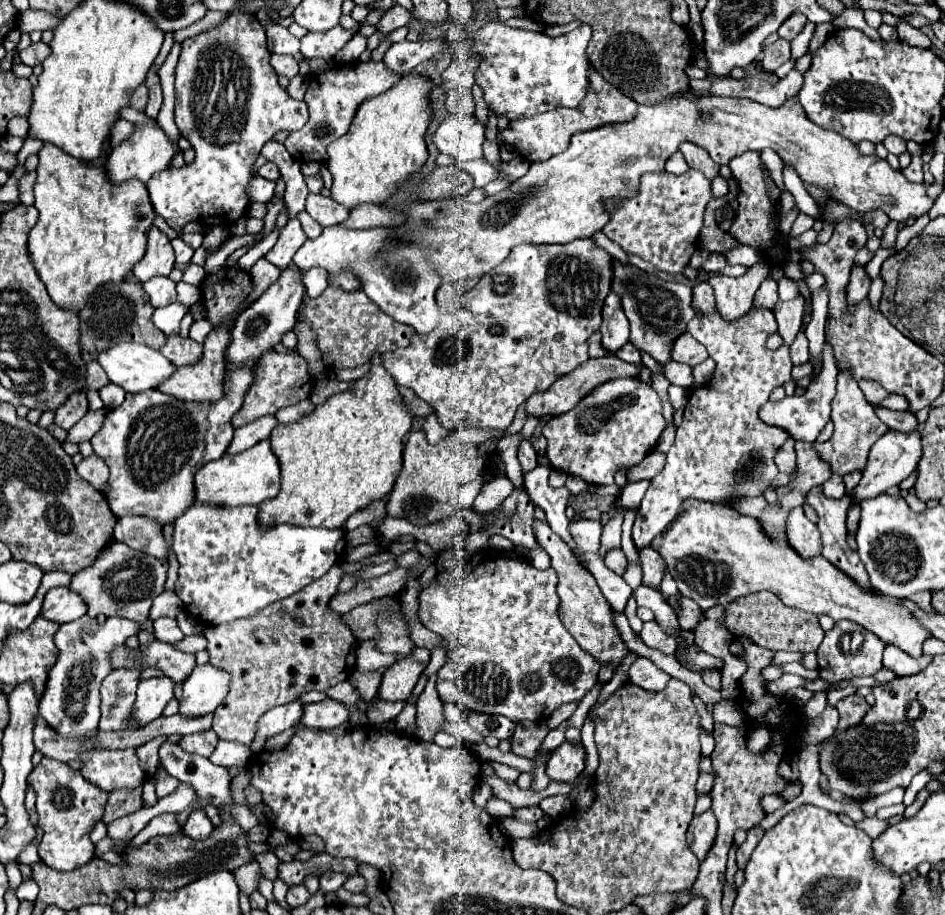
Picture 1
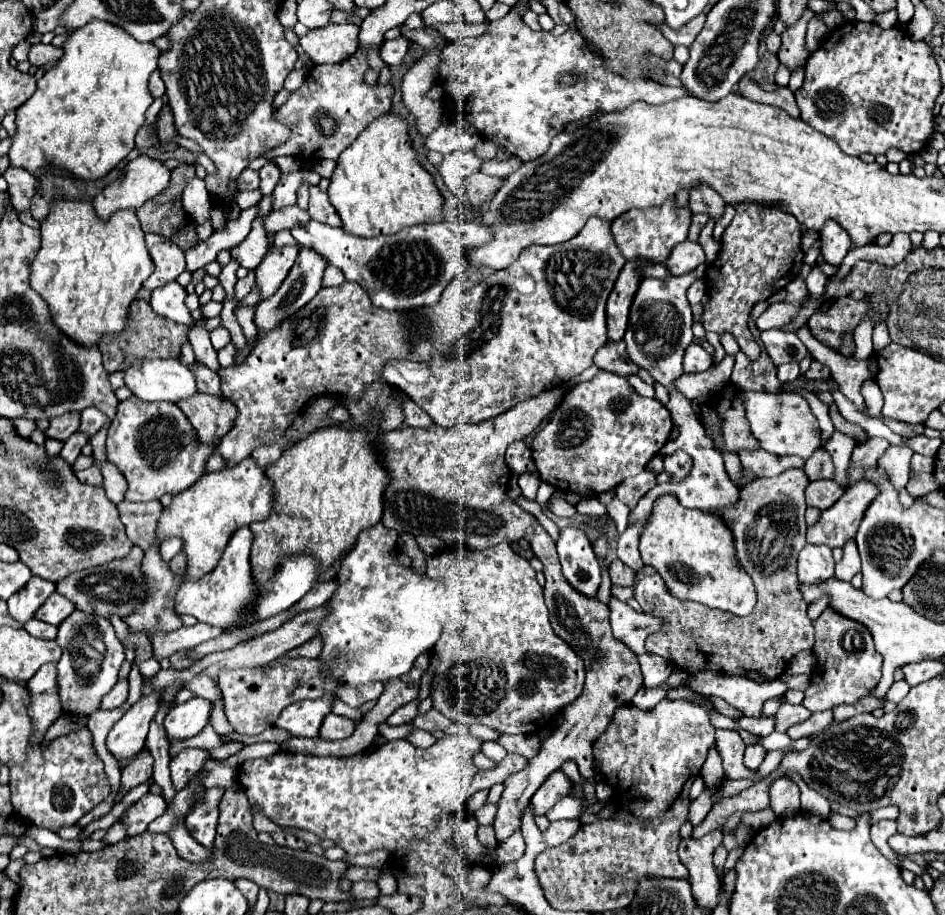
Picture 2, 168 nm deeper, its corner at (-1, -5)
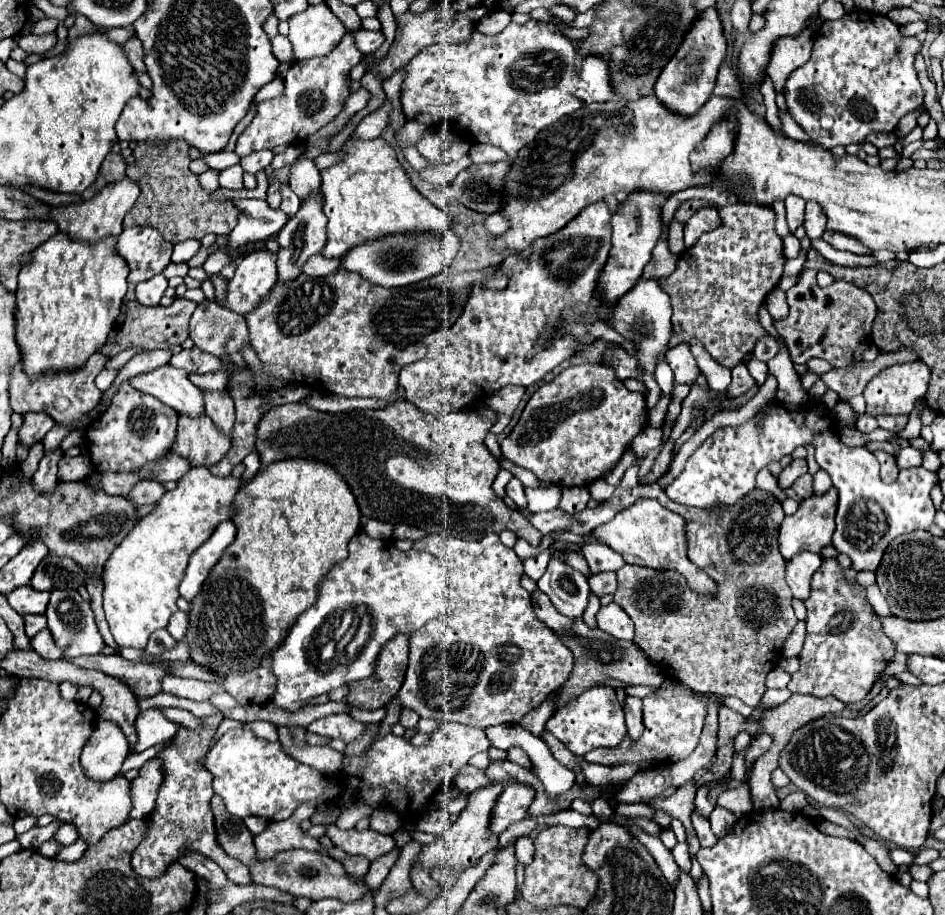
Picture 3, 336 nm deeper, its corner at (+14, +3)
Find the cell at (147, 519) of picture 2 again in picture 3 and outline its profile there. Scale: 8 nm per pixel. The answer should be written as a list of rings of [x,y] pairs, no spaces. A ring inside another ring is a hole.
[[[144,480],[144,482],[138,482],[134,486],[134,490],[130,492],[130,500],[136,502],[136,506],[144,506],[144,504],[152,504],[152,502],[158,502],[162,496],[164,496],[166,488],[160,484],[160,482],[154,482],[154,480]]]

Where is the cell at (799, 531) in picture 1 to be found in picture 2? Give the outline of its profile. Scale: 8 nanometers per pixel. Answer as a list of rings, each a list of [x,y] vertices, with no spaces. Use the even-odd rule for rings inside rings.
[[[805,544],[797,558],[799,582],[821,582],[833,576],[833,554],[827,546]]]

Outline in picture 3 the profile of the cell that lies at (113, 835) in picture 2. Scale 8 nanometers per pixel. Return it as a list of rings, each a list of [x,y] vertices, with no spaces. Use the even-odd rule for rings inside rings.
[[[76,840],[72,846],[64,846],[64,848],[56,854],[56,858],[62,860],[62,862],[76,862],[76,860],[84,854],[86,848],[88,848],[88,846],[84,846],[84,842]]]

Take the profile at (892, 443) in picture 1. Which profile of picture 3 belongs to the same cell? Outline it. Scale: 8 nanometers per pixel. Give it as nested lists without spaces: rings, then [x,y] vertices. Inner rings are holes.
[[[832,488],[828,494],[824,496],[812,496],[808,500],[804,500],[796,514],[786,516],[778,528],[778,550],[782,554],[784,560],[792,560],[792,556],[796,556],[800,550],[808,550],[808,552],[816,552],[820,554],[820,550],[828,544],[832,544],[832,534],[834,534],[834,514],[836,514],[836,488]]]

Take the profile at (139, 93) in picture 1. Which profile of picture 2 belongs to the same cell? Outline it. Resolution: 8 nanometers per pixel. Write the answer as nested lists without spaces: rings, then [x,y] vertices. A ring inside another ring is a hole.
[[[155,70],[155,72],[151,74],[151,78],[149,78],[149,92],[151,92],[153,98],[163,96],[163,92],[165,92],[165,84],[163,84],[163,80],[161,80],[161,76],[159,76],[159,70]]]

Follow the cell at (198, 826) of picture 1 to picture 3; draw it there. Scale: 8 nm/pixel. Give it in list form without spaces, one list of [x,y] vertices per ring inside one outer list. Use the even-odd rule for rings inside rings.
[[[214,714],[202,718],[202,726],[198,730],[190,730],[184,724],[178,726],[178,734],[166,744],[164,750],[156,754],[156,758],[162,760],[162,772],[164,782],[160,784],[156,808],[146,818],[148,830],[142,838],[142,842],[132,852],[132,868],[136,874],[144,878],[160,878],[164,870],[176,862],[178,858],[198,852],[210,860],[214,860],[228,878],[232,878],[238,884],[250,884],[250,870],[236,858],[230,858],[216,840],[216,826],[214,826],[214,814],[210,810],[210,798],[212,792],[212,774],[200,766],[200,758],[208,752],[218,726],[222,724],[224,716]]]

